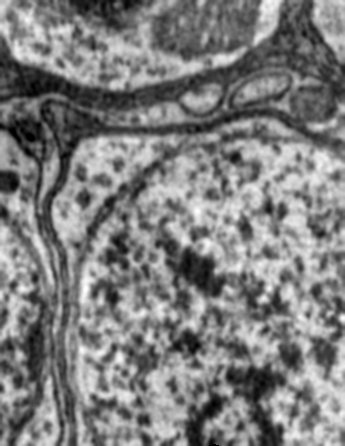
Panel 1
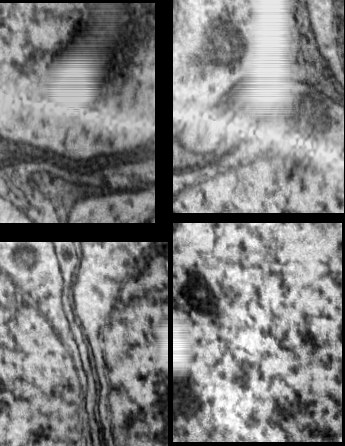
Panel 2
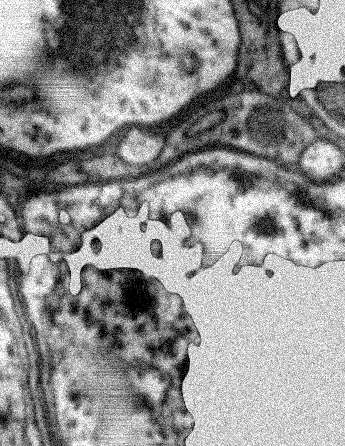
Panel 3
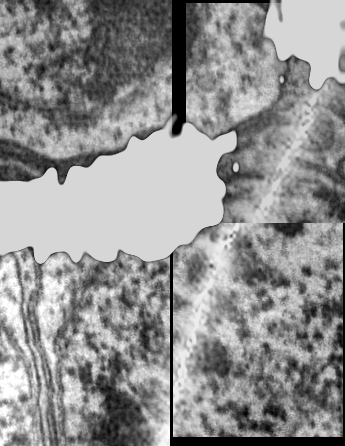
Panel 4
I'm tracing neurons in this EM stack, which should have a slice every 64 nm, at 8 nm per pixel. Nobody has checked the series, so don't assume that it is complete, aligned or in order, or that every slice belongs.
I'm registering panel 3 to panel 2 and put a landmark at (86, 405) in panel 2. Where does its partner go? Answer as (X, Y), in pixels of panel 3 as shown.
(27, 381)

